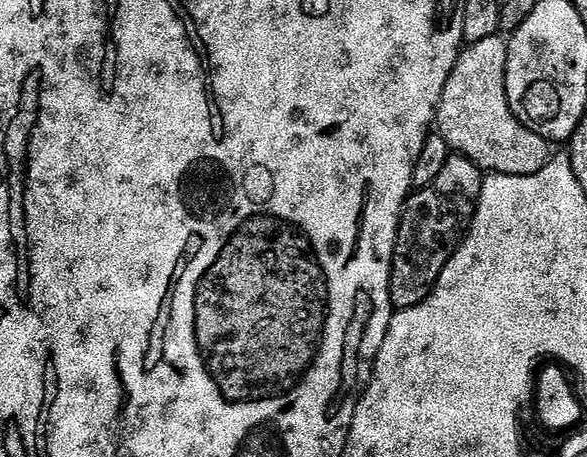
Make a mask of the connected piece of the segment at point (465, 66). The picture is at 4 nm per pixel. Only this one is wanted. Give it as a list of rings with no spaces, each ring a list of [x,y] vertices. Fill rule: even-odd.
[[[501,34],[463,46],[456,65],[444,85],[444,93],[440,97],[436,131],[444,137],[451,152],[470,159],[477,167],[481,167],[483,172],[495,175],[531,175],[544,169],[544,165],[550,162],[551,144],[540,138],[535,131],[528,130],[512,113],[506,92],[507,69],[508,43]]]

